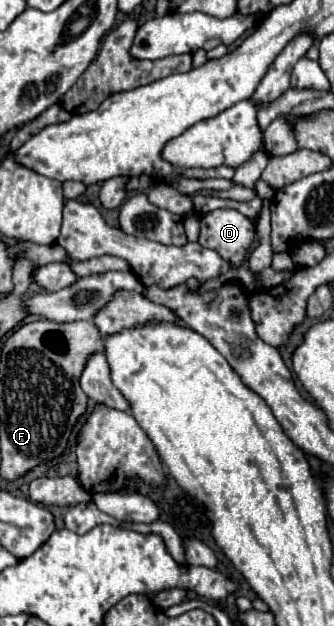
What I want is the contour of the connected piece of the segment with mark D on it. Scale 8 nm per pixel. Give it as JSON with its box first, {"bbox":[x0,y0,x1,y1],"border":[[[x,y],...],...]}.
{"bbox":[200,209,256,267],"border":[[[216,209],[200,219],[200,239],[202,247],[214,249],[230,267],[242,267],[246,261],[246,251],[254,243],[256,229],[254,221],[244,217],[234,209]]]}

